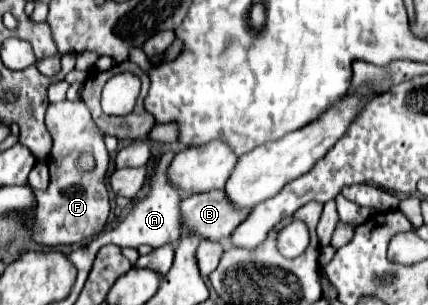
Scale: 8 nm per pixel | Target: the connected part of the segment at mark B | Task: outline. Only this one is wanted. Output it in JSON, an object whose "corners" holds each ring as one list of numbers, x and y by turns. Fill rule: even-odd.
{"corners":[[222,190,194,194,180,202,182,228,196,232,202,240,222,240,230,236,240,222,248,216,230,206]]}

